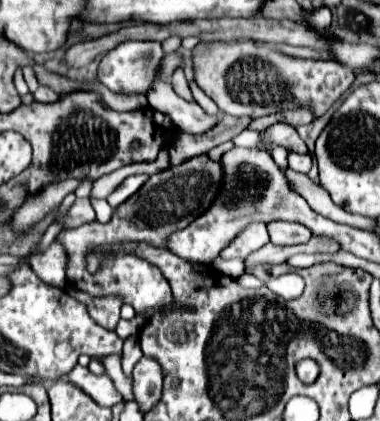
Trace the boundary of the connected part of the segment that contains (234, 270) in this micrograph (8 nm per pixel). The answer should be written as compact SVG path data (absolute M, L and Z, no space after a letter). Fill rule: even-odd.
M218 257L212 267L218 271L218 273L224 273L224 275L232 275L232 277L240 277L244 273L244 259L222 259Z

